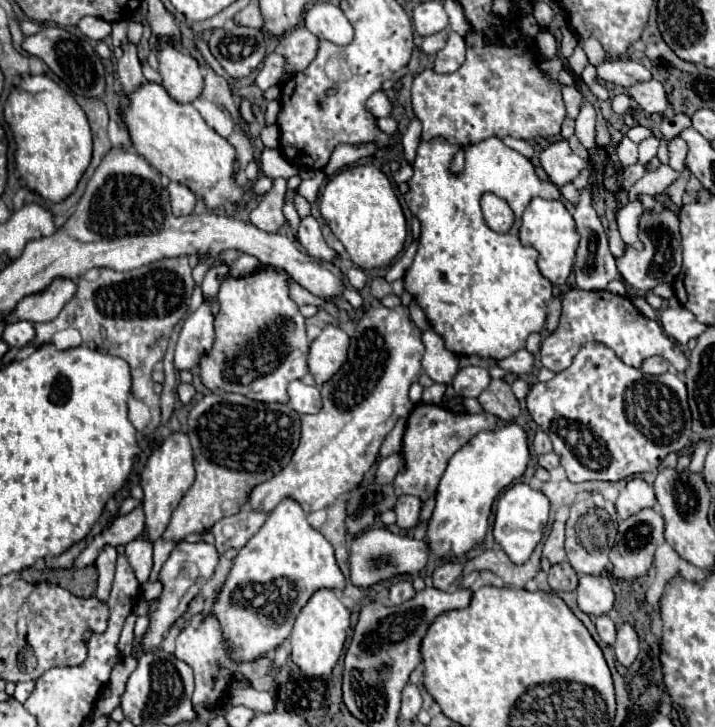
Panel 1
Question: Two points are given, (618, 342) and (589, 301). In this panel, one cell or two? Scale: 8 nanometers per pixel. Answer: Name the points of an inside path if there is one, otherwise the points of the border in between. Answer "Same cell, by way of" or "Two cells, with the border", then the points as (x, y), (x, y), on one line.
Same cell, by way of (591, 318)

